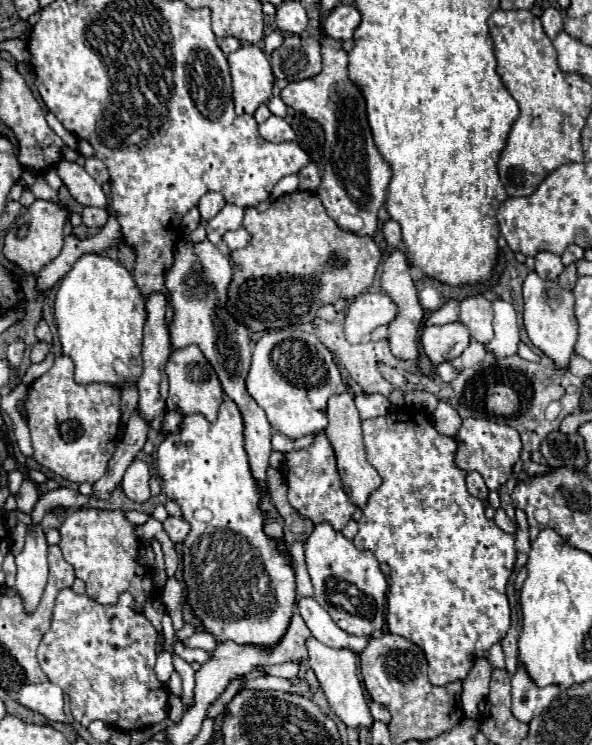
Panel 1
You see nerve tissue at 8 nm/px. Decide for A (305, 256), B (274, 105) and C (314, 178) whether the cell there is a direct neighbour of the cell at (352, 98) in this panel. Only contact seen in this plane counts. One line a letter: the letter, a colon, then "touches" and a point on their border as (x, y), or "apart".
A: touches (336, 221)
B: touches (285, 103)
C: touches (321, 179)

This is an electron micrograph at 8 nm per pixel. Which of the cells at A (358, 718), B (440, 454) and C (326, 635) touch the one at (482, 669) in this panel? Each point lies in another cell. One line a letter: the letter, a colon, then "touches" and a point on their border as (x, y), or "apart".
A: apart
B: touches (472, 667)
C: apart

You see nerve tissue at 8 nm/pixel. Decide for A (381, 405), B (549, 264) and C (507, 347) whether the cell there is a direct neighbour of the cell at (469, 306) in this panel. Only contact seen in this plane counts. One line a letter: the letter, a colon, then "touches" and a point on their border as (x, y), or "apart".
A: apart
B: apart
C: touches (492, 324)

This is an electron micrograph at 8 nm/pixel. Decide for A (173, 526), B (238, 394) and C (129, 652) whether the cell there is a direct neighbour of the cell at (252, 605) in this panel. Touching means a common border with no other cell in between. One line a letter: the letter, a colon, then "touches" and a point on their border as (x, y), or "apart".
A: touches (189, 528)
B: touches (253, 478)
C: apart

